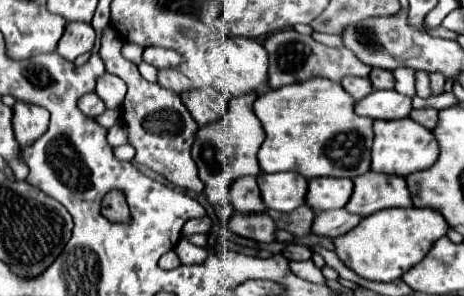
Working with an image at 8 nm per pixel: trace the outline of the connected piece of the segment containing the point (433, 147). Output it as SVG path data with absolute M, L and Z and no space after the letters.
M411 118L375 120L373 130L375 130L375 142L373 142L373 152L371 152L371 156L373 156L371 170L375 170L375 172L407 176L411 172L429 168L439 158L439 144L437 144L433 132Z

